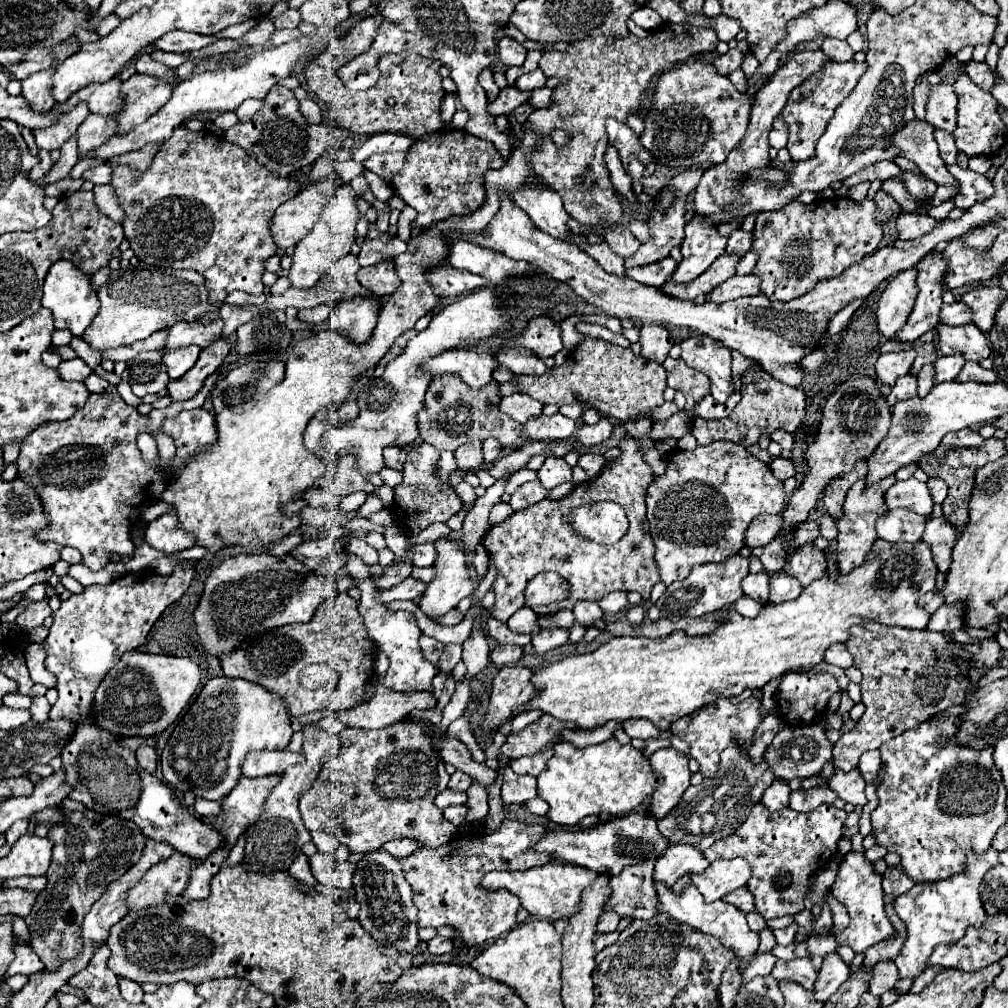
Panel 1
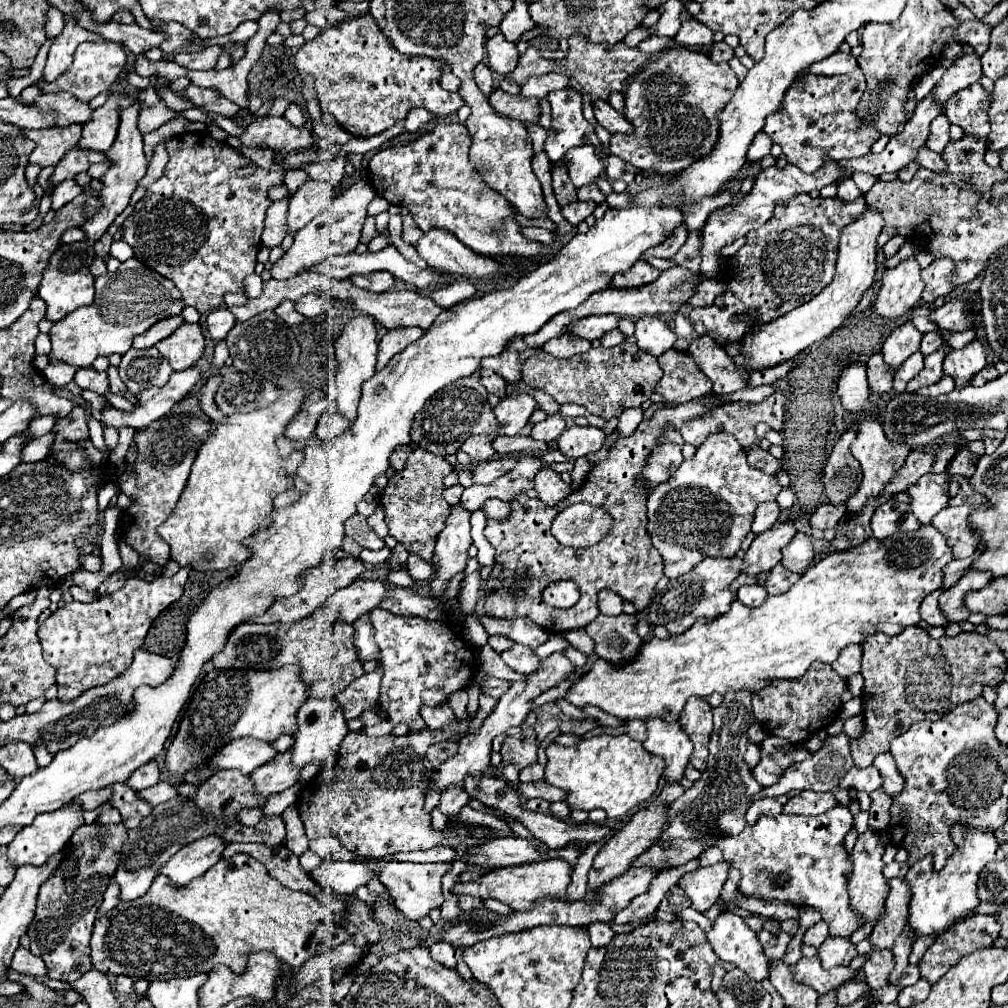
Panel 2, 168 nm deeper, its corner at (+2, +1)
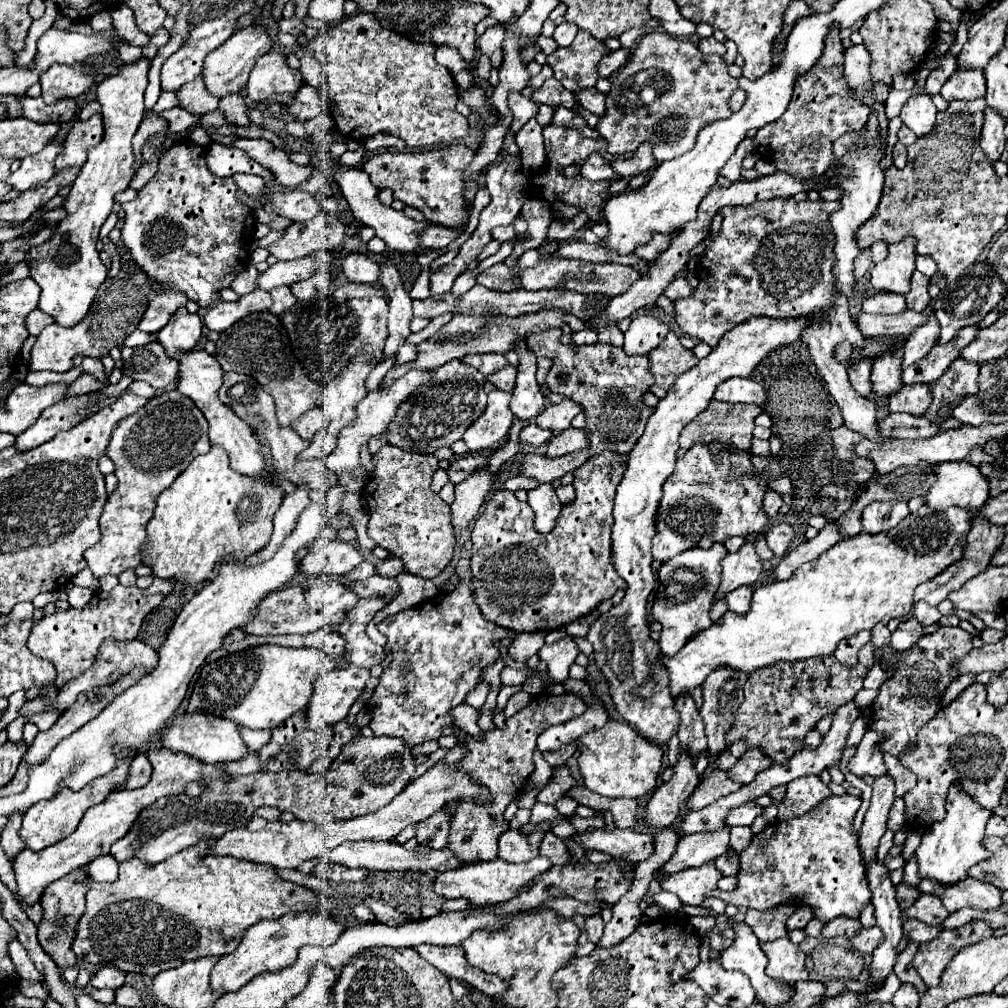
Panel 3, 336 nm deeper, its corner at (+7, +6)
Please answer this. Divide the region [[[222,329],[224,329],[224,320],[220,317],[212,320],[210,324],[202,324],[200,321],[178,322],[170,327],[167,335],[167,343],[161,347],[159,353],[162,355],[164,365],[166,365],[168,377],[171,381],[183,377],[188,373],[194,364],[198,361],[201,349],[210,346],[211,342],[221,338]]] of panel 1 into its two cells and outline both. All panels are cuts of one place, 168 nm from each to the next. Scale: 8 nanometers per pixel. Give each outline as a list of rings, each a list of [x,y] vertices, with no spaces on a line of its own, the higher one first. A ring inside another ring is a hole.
[[[220,317],[212,320],[210,324],[202,324],[200,321],[178,322],[170,327],[167,335],[167,343],[161,347],[159,353],[180,349],[185,346],[196,345],[200,349],[210,346],[211,342],[221,338],[224,329],[224,320]]]
[[[196,345],[185,346],[180,349],[164,351],[162,359],[166,365],[168,377],[171,381],[183,377],[198,361],[200,347]]]

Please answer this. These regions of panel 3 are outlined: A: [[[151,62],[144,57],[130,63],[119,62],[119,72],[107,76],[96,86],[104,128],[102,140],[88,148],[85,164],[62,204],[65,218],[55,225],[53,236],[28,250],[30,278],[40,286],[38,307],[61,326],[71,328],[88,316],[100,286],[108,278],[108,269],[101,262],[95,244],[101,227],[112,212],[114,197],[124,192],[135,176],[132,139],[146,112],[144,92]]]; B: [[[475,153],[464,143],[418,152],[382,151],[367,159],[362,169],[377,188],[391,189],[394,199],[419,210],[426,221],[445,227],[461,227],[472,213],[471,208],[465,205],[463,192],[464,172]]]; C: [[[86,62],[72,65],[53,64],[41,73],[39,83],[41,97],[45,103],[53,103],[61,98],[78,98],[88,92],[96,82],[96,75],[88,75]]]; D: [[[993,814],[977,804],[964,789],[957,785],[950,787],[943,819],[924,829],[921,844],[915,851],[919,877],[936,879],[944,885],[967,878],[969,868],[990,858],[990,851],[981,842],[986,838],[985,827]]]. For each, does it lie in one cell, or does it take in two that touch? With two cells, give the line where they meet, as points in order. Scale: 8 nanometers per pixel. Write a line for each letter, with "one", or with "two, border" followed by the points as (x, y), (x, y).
A: one
B: one
C: one
D: one

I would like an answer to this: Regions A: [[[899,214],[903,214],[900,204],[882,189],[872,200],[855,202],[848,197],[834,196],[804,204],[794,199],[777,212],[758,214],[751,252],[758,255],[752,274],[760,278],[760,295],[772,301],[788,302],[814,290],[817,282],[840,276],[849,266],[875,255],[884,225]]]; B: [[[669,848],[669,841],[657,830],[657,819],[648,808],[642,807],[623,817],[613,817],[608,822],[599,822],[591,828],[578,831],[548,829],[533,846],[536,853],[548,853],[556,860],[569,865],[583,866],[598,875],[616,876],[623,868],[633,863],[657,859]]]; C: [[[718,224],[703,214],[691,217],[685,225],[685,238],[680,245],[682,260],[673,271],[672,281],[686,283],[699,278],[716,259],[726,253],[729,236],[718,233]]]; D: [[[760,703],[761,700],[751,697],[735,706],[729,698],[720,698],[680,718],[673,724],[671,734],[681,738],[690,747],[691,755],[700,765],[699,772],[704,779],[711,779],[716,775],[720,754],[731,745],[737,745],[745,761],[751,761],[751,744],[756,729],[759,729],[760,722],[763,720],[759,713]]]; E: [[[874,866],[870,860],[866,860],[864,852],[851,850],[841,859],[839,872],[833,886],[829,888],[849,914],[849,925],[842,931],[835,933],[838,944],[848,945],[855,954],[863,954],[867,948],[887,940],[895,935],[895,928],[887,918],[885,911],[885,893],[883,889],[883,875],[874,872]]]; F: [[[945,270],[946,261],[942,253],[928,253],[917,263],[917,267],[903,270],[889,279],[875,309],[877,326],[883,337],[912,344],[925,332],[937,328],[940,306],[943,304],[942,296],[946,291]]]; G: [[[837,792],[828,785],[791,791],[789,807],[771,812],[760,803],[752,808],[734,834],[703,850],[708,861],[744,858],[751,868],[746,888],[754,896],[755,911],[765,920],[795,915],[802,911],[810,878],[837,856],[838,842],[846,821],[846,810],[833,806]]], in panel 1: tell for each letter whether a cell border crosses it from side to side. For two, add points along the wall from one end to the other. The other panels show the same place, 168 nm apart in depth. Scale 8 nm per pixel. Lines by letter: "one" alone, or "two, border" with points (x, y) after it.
A: two, border (874, 199), (876, 208), (874, 217), (882, 227)
B: one
C: one
D: one
E: one
F: two, border (917, 267), (917, 294), (906, 323), (897, 333), (898, 339)
G: two, border (832, 804), (821, 804), (809, 811), (797, 811), (788, 807)

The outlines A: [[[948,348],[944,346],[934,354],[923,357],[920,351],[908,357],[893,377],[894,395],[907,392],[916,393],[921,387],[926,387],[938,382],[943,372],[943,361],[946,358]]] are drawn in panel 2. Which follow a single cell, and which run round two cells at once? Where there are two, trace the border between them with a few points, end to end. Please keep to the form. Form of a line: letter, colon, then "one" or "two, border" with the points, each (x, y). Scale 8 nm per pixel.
A: two, border (925, 357), (923, 359), (923, 366), (907, 383), (905, 391)

